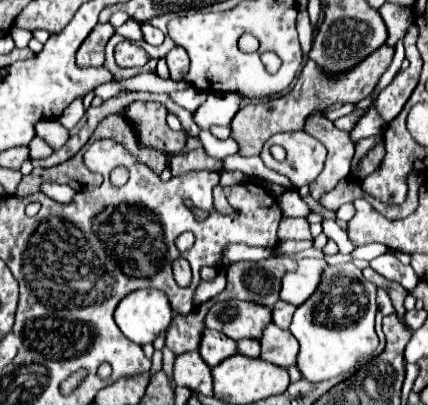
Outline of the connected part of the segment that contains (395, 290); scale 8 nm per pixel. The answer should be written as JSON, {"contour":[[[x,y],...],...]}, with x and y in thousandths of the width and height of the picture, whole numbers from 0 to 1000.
{"contour":[[[864,659],[850,664],[850,684],[855,684],[860,694],[869,694],[879,709],[902,714],[907,728],[911,728],[911,738],[916,738],[916,753],[921,753],[921,763],[925,763],[925,778],[944,783],[944,773],[949,773],[949,763],[944,763],[944,738],[949,738],[949,728],[953,728],[953,719],[949,719],[935,699],[916,699],[916,694],[888,684],[888,679],[883,679],[879,669],[869,669]]]}

